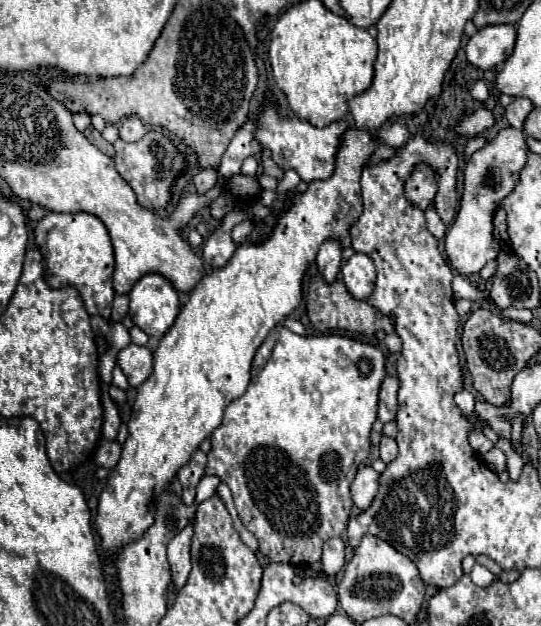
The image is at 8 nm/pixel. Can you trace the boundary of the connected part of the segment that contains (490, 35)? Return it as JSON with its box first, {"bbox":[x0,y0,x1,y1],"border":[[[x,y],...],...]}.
{"bbox":[467,25,517,69],"border":[[[489,25],[479,29],[467,43],[467,59],[479,69],[493,69],[513,53],[517,39],[515,25]]]}

